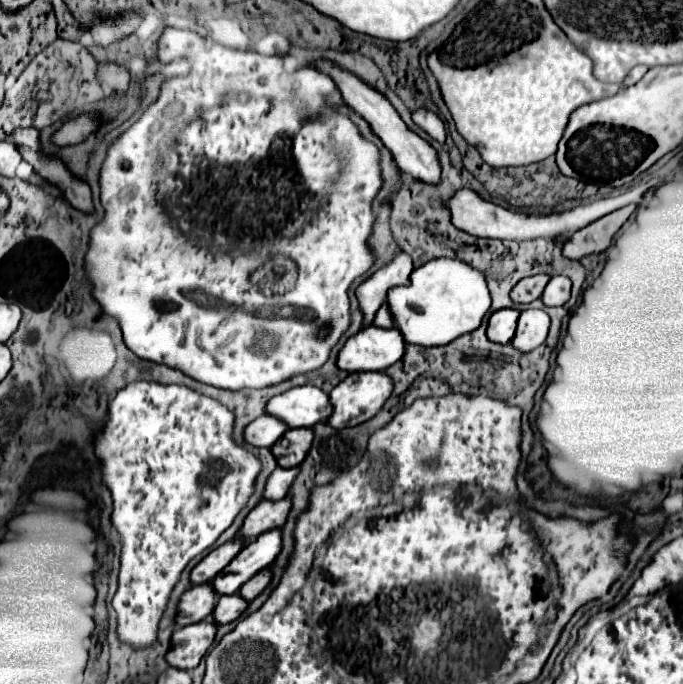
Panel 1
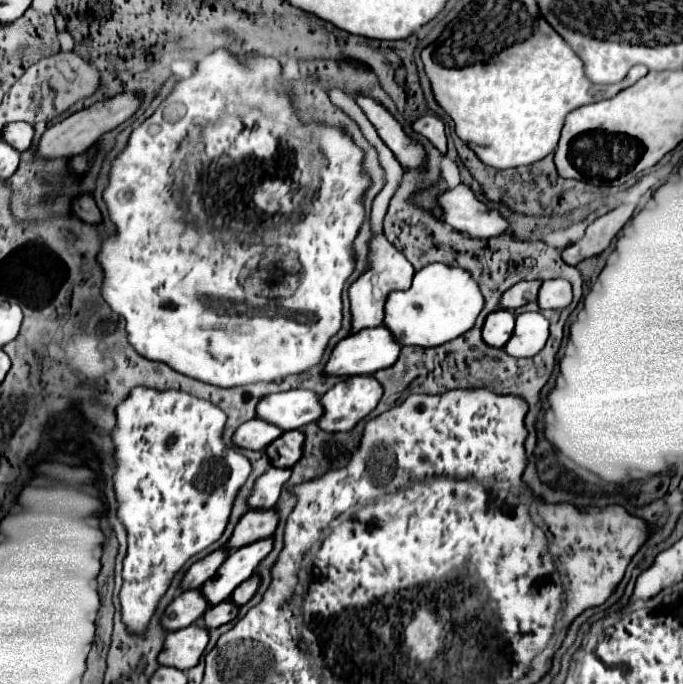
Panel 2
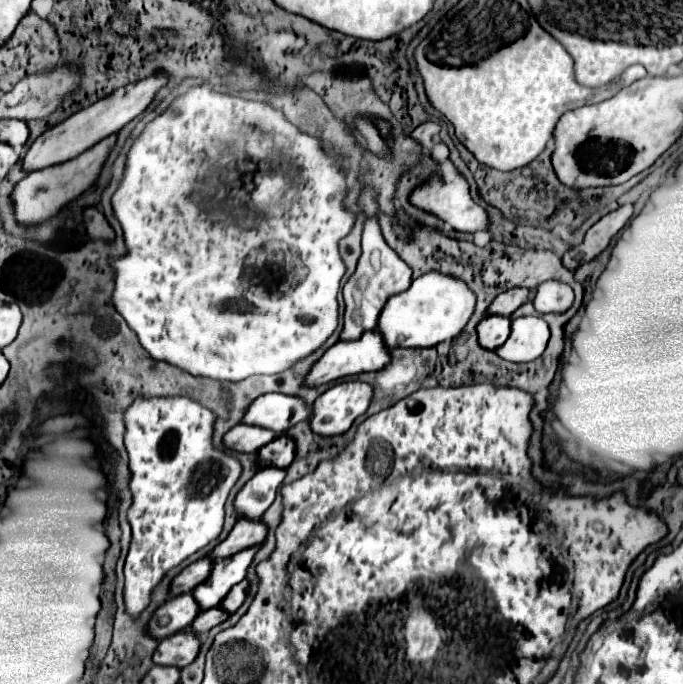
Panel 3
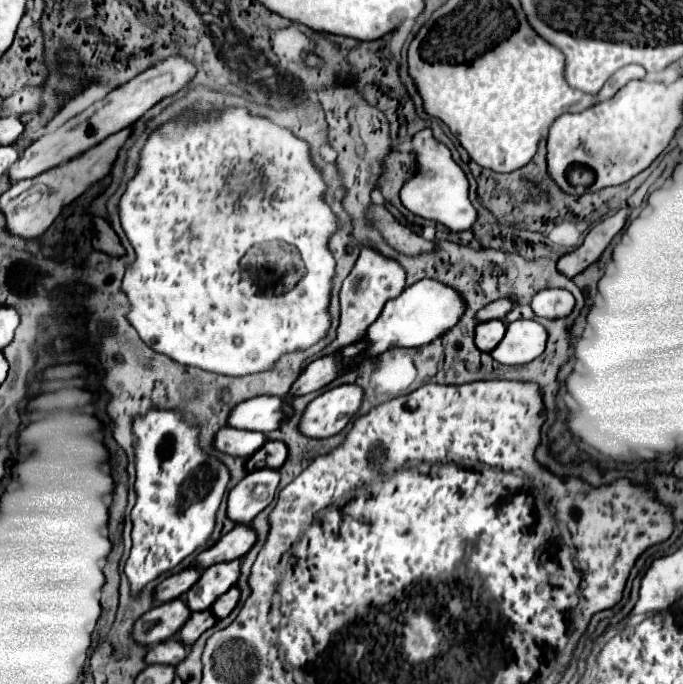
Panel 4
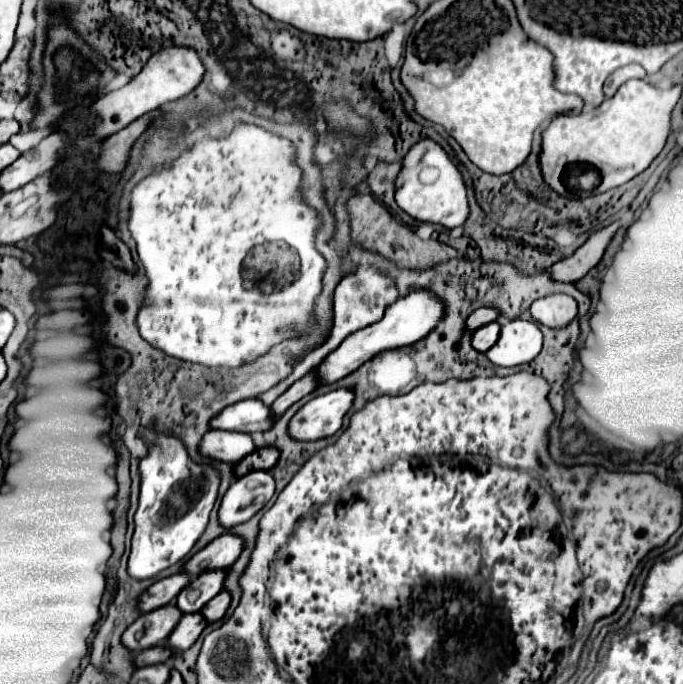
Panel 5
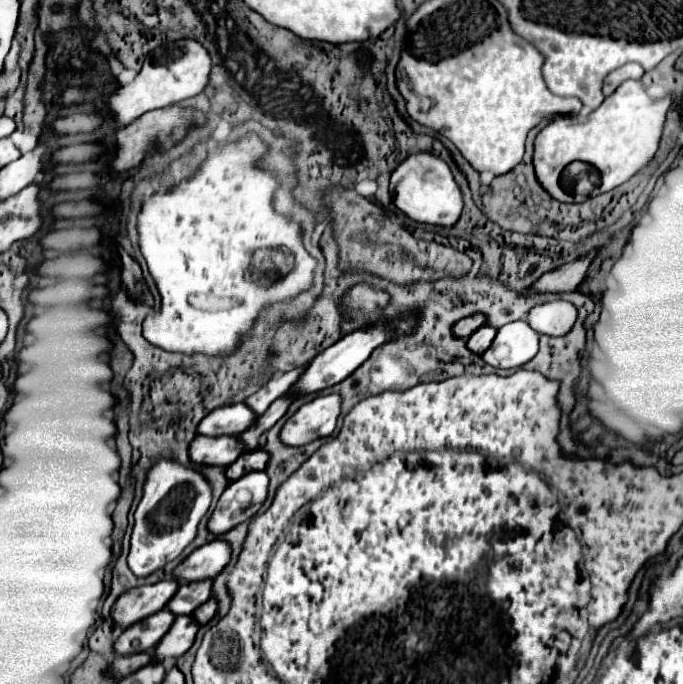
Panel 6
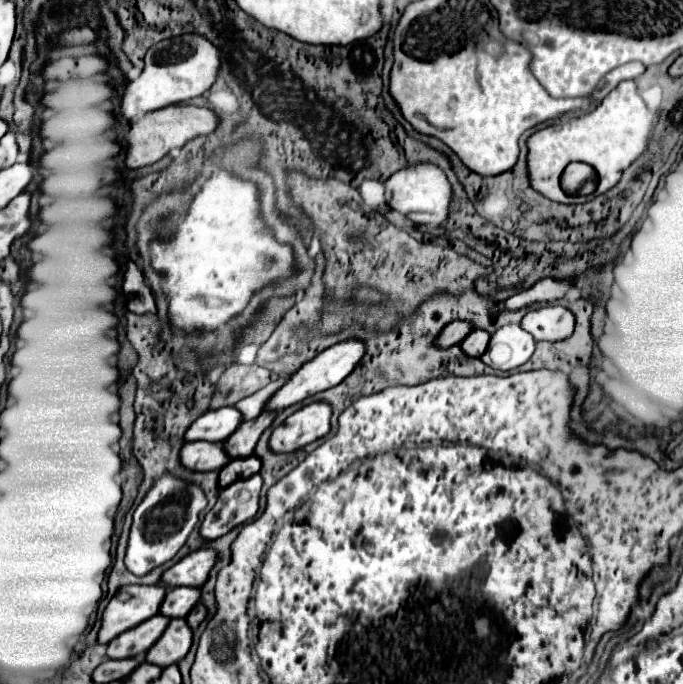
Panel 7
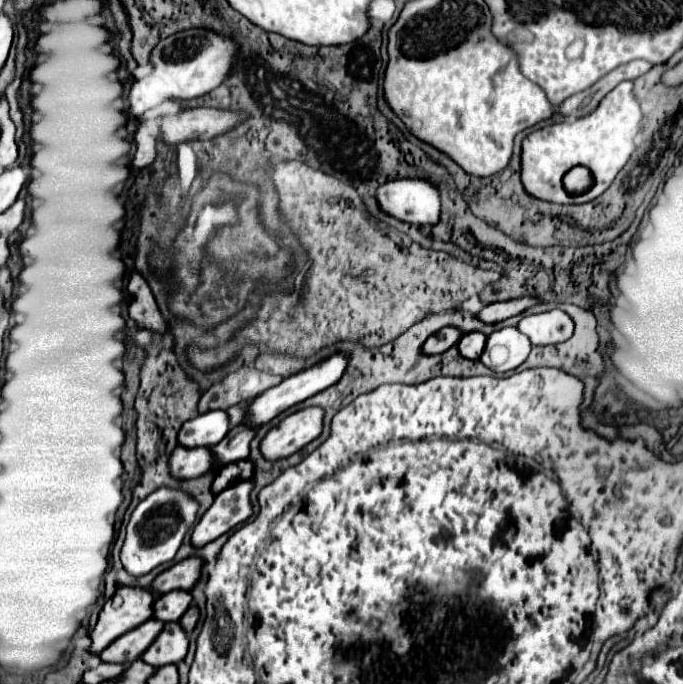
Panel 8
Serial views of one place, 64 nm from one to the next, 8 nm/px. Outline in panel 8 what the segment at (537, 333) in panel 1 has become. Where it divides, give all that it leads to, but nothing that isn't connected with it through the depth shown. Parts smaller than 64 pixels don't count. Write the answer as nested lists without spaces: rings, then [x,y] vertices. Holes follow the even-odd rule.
[[[502,328],[488,336],[480,362],[494,372],[508,372],[518,368],[530,354],[532,344],[518,328]]]

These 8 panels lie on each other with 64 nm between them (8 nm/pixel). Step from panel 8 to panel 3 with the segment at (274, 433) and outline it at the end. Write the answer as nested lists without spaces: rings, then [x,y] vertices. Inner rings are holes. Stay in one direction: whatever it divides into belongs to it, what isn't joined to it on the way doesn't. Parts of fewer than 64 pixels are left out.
[[[350,380],[336,384],[312,404],[312,408],[316,408],[316,416],[312,416],[310,426],[322,436],[344,434],[356,418],[366,414],[372,398],[374,388],[368,382]]]

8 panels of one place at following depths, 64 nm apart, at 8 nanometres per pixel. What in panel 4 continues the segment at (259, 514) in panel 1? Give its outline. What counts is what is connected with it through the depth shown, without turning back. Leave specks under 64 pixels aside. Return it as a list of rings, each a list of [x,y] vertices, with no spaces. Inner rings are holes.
[[[236,524],[226,536],[222,536],[212,548],[204,550],[198,560],[196,566],[198,568],[208,568],[216,562],[228,562],[234,558],[244,556],[254,544],[256,544],[256,532],[254,528],[250,528],[248,524]]]

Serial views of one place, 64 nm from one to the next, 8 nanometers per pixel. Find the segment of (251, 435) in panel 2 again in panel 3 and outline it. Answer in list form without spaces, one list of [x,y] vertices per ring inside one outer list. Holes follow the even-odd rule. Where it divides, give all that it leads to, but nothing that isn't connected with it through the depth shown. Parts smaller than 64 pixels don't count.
[[[238,424],[224,436],[224,444],[236,452],[258,452],[262,446],[266,446],[274,438],[276,438],[276,432],[268,428]]]

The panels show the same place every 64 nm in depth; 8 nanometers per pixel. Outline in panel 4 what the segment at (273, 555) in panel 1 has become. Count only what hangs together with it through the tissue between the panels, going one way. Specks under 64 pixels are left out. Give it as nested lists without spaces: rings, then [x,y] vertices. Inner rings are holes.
[[[236,558],[236,560],[220,562],[206,568],[200,580],[184,594],[184,598],[188,600],[188,606],[192,610],[210,610],[212,604],[238,582],[242,562],[244,558]]]

